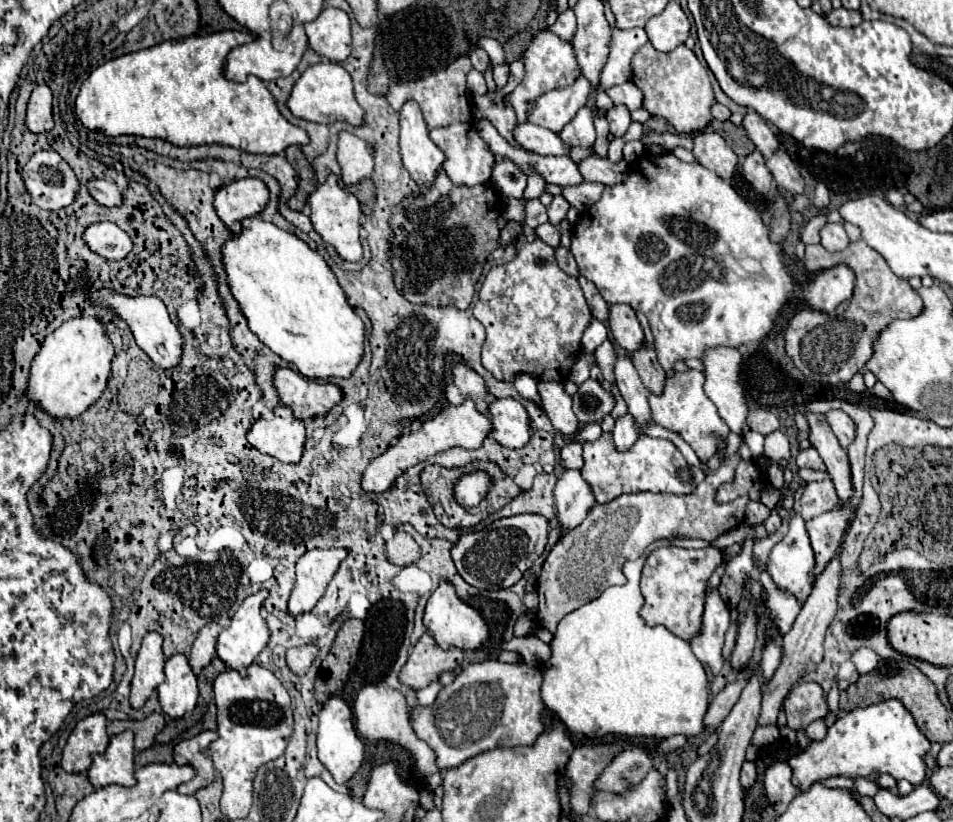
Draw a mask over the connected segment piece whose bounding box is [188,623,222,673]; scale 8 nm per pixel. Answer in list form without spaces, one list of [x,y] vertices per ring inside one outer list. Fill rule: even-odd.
[[[208,623],[198,631],[196,641],[192,645],[192,653],[188,657],[190,667],[194,669],[194,673],[200,673],[200,669],[206,667],[210,663],[210,659],[214,657],[214,653],[216,653],[216,637],[218,637],[220,631],[222,631],[222,627],[218,623]]]

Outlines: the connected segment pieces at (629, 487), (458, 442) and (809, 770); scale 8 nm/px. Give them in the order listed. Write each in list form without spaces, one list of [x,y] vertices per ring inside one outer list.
[[[602,433],[600,439],[592,443],[584,443],[584,481],[592,487],[592,495],[596,503],[608,503],[622,493],[690,493],[702,479],[704,471],[698,467],[690,467],[684,455],[676,449],[674,443],[666,439],[656,439],[648,435],[640,435],[636,443],[626,451],[616,451],[612,443],[612,433]]]
[[[472,399],[464,401],[460,407],[446,405],[436,417],[424,421],[420,429],[410,431],[410,433],[402,433],[398,439],[394,439],[390,443],[390,447],[382,455],[374,457],[368,463],[368,467],[364,469],[364,473],[362,473],[360,487],[362,487],[362,491],[384,493],[402,471],[406,471],[408,467],[416,465],[418,461],[426,461],[428,457],[432,457],[432,455],[436,455],[436,453],[440,453],[444,449],[450,449],[450,447],[478,449],[482,445],[482,441],[488,437],[490,429],[492,429],[490,419],[476,411]]]
[[[888,699],[840,715],[834,725],[828,727],[828,733],[822,741],[810,741],[802,753],[788,757],[786,763],[792,767],[792,785],[800,791],[808,791],[812,783],[838,775],[876,781],[880,775],[888,773],[896,781],[906,779],[912,785],[918,785],[926,775],[922,755],[928,749],[930,741],[920,733],[906,707],[896,699]]]

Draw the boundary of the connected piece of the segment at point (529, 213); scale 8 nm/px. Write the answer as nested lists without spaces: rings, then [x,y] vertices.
[[[538,199],[528,201],[528,203],[526,203],[526,225],[528,225],[530,229],[534,229],[534,227],[538,227],[540,223],[546,223],[546,221],[548,221],[546,207],[544,207]]]

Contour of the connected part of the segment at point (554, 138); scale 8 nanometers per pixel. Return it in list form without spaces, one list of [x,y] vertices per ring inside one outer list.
[[[518,123],[514,141],[538,155],[568,155],[570,151],[570,147],[566,147],[556,133],[532,123]]]

